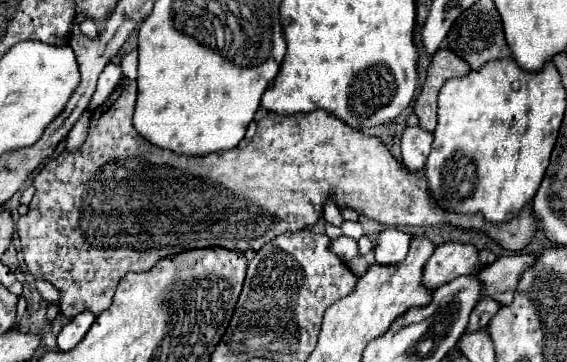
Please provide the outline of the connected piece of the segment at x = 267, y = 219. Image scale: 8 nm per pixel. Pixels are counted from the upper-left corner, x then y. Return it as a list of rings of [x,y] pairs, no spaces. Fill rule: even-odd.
[[[123,78],[117,84],[111,96],[93,112],[83,146],[75,154],[59,154],[37,172],[33,178],[35,196],[29,204],[29,214],[21,216],[17,222],[25,264],[33,276],[43,276],[59,290],[59,308],[65,318],[73,318],[83,310],[91,310],[99,316],[109,308],[117,282],[127,272],[145,272],[153,268],[157,260],[183,250],[209,246],[209,240],[211,246],[257,252],[265,246],[265,242],[283,232],[297,232],[315,224],[323,214],[323,204],[329,194],[335,194],[335,202],[339,206],[351,206],[385,226],[435,226],[449,222],[465,230],[487,232],[507,250],[523,250],[537,230],[531,204],[511,222],[497,226],[485,222],[479,214],[457,216],[443,212],[431,200],[423,172],[413,174],[405,170],[379,138],[363,136],[363,132],[355,132],[339,118],[323,110],[311,114],[269,112],[257,122],[257,132],[251,140],[241,140],[241,144],[229,152],[195,158],[155,148],[137,134],[131,122],[135,94],[135,80]],[[165,202],[175,202],[175,218],[181,218],[181,240],[173,240],[173,244],[165,244]]]

